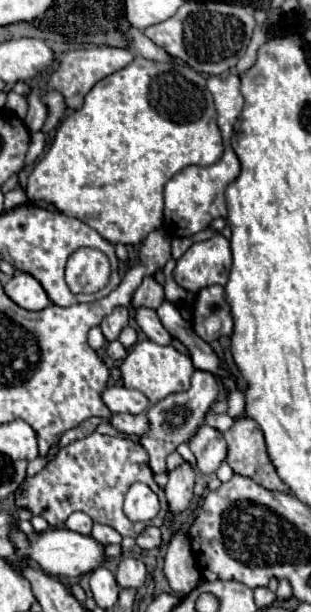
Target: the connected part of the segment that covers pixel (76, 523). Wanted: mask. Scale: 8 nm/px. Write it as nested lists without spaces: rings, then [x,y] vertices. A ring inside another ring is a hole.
[[[73,513],[69,519],[67,519],[67,523],[65,523],[65,527],[67,529],[71,529],[71,531],[77,531],[77,533],[83,533],[83,535],[89,535],[91,533],[91,527],[93,527],[93,521],[91,521],[91,517],[89,515],[85,515],[85,513]]]

